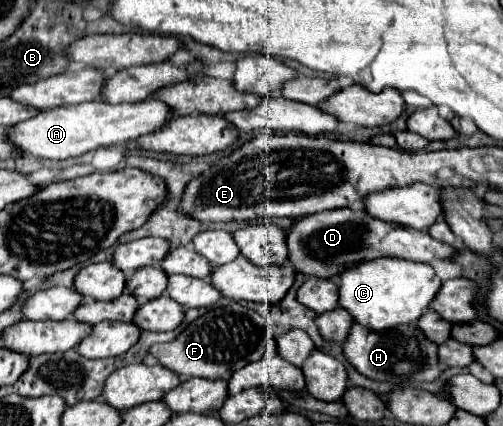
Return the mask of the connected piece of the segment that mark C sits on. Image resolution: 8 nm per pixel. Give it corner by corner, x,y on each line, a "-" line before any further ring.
378,258
362,262
354,268
346,268
338,276
338,304
352,314
354,322
370,330
386,330
400,324
414,324
428,308
432,296
436,296
440,284
442,282
430,264

